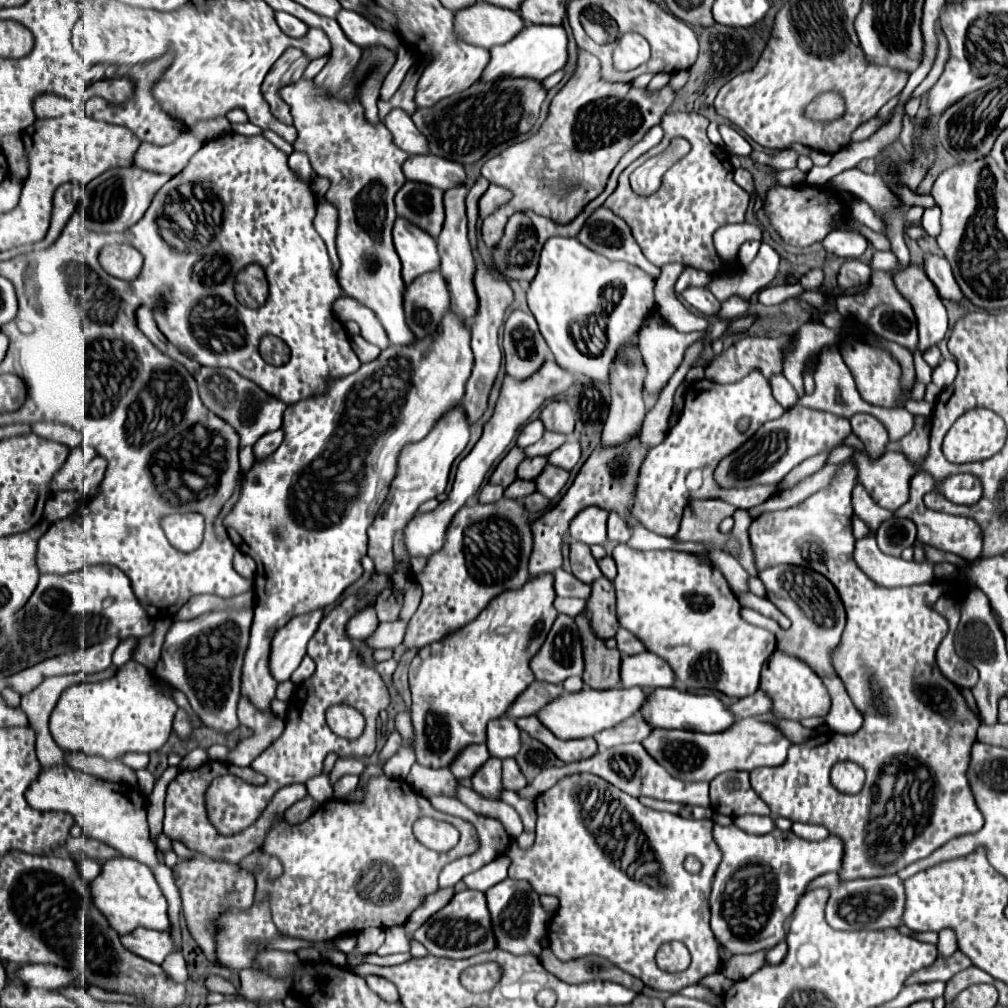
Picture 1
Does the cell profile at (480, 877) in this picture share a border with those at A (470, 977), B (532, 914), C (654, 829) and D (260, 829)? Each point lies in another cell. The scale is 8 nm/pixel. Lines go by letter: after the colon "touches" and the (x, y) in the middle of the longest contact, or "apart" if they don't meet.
A: apart
B: touches (496, 884)
C: touches (510, 864)
D: apart

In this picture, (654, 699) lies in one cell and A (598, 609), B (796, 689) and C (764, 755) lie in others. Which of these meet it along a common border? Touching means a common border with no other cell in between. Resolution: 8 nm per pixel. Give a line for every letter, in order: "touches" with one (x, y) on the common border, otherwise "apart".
A: apart
B: apart
C: touches (696, 730)

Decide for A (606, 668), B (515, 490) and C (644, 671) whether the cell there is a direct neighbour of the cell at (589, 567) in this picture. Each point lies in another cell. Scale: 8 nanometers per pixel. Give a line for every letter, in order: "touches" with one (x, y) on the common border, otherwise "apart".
A: apart
B: apart
C: apart

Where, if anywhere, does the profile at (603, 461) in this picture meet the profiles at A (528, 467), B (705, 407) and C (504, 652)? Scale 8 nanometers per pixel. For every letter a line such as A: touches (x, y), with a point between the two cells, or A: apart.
A: apart
B: touches (636, 486)
C: touches (541, 574)

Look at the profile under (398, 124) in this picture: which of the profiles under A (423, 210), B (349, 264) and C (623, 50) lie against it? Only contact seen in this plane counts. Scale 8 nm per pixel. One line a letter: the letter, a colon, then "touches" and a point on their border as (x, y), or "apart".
A: apart
B: touches (394, 141)
C: apart

